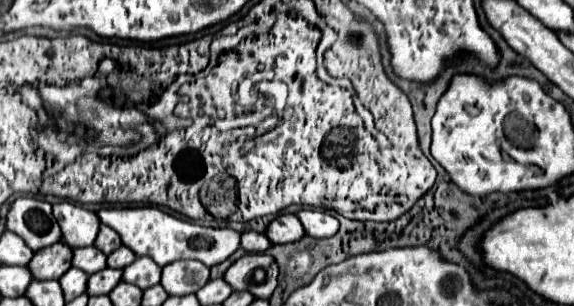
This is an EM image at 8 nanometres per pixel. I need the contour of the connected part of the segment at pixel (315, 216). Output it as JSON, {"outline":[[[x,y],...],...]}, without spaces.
{"outline":[[[301,209],[299,213],[295,213],[305,229],[305,233],[309,237],[315,237],[315,239],[323,239],[323,237],[331,237],[337,233],[339,229],[339,221],[325,213],[325,211],[313,211],[313,209]]]}

